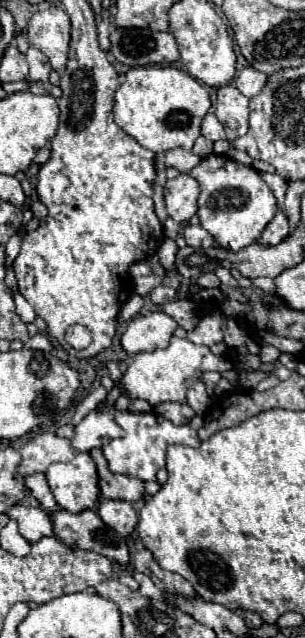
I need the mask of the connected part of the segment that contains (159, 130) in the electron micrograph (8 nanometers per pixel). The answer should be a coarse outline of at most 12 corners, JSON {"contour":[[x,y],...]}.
{"contour":[[172,65],[132,67],[114,121],[144,149],[192,149],[210,109]]}

